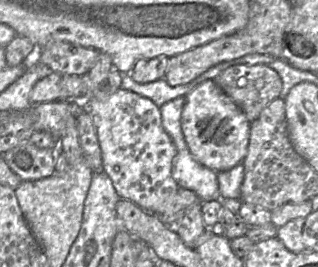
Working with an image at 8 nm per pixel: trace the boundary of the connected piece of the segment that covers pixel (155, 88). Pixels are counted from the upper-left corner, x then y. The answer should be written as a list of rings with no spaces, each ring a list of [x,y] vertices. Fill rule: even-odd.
[[[127,73],[122,74],[121,88],[146,97],[160,107],[177,97],[185,97],[194,89],[194,80],[178,86],[169,85],[164,78],[141,84],[135,82],[131,78],[130,73]]]

